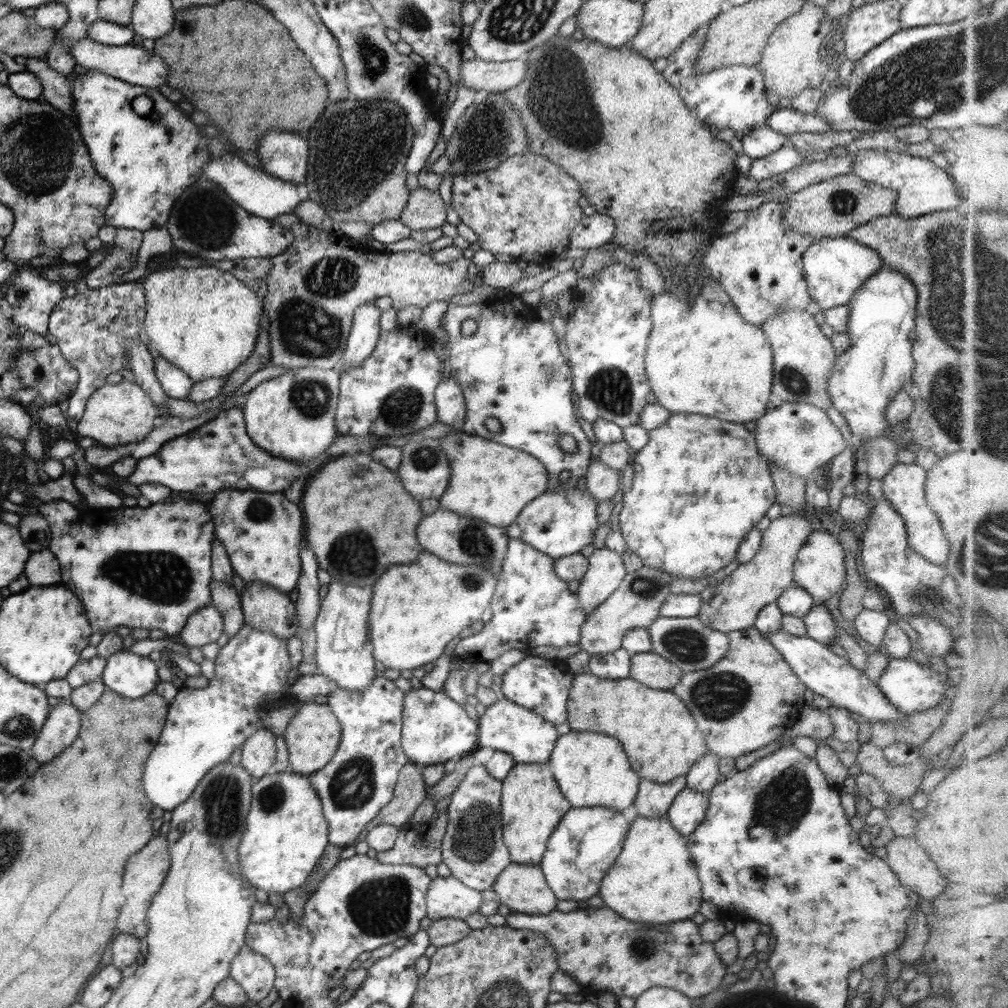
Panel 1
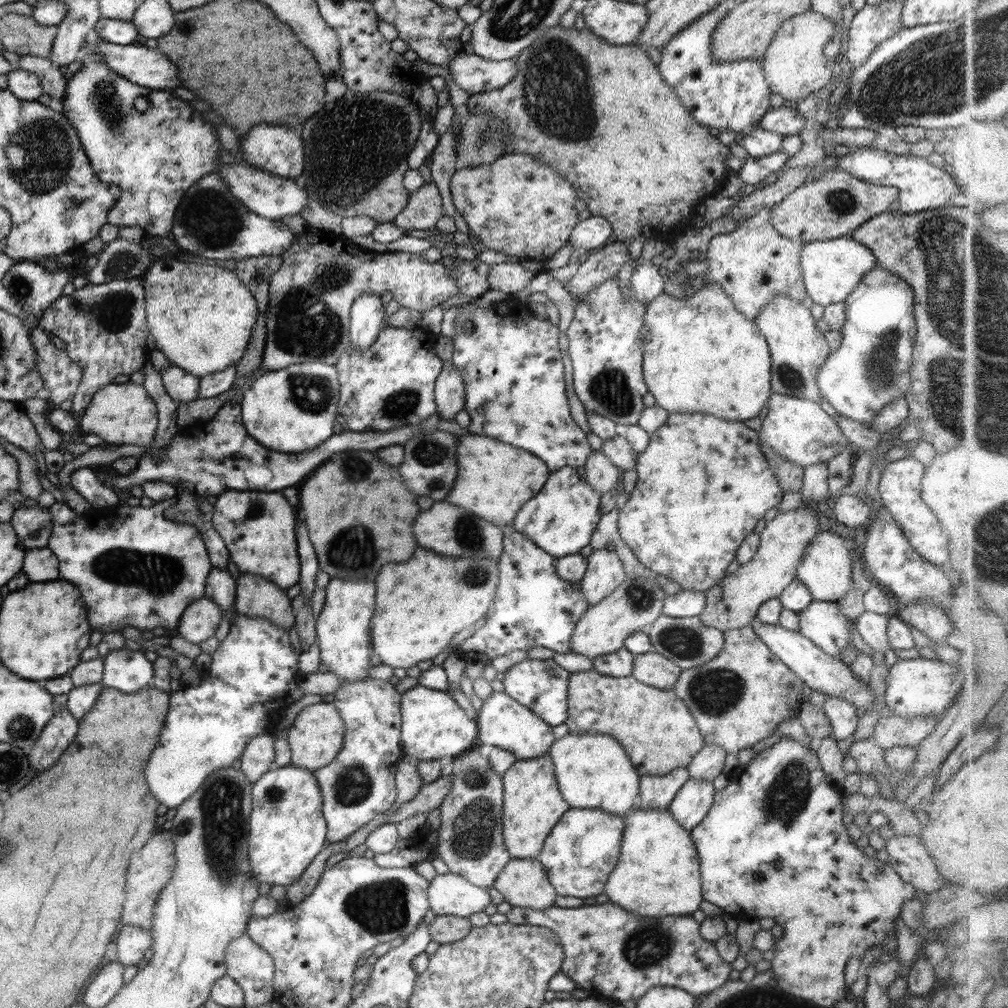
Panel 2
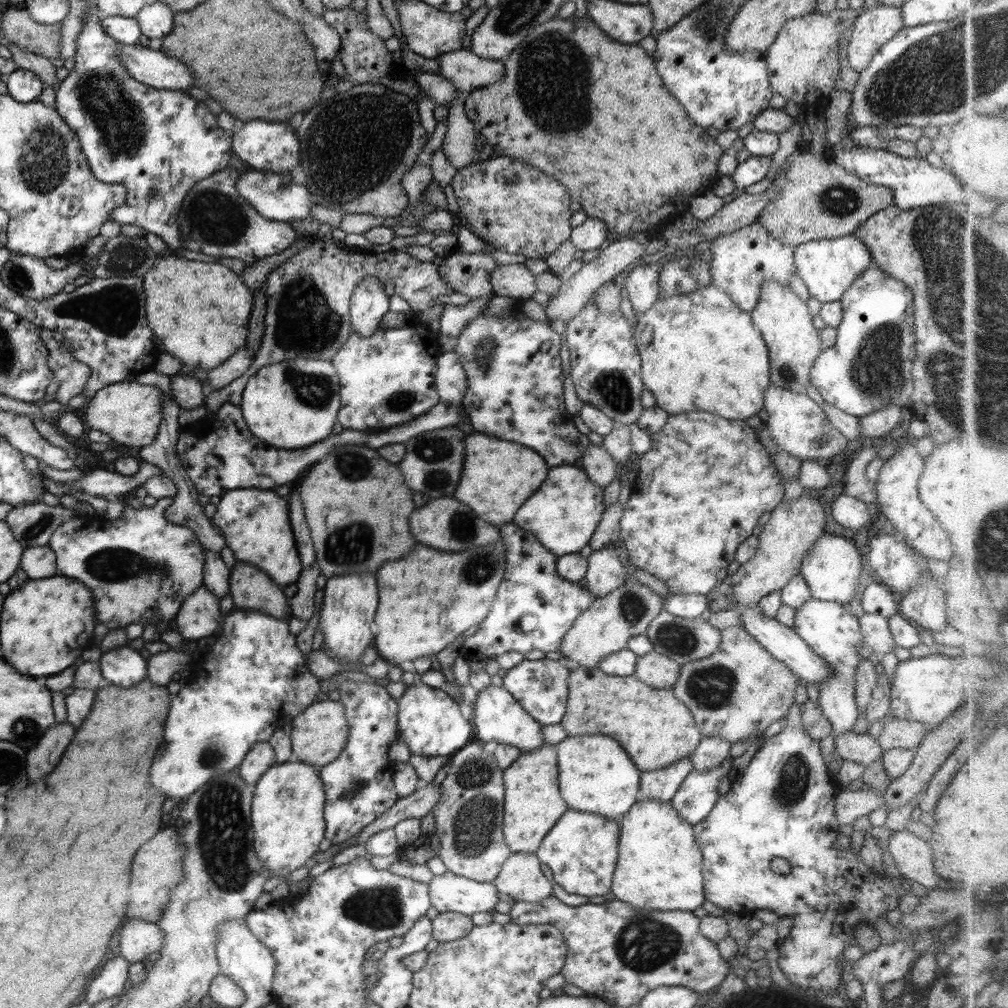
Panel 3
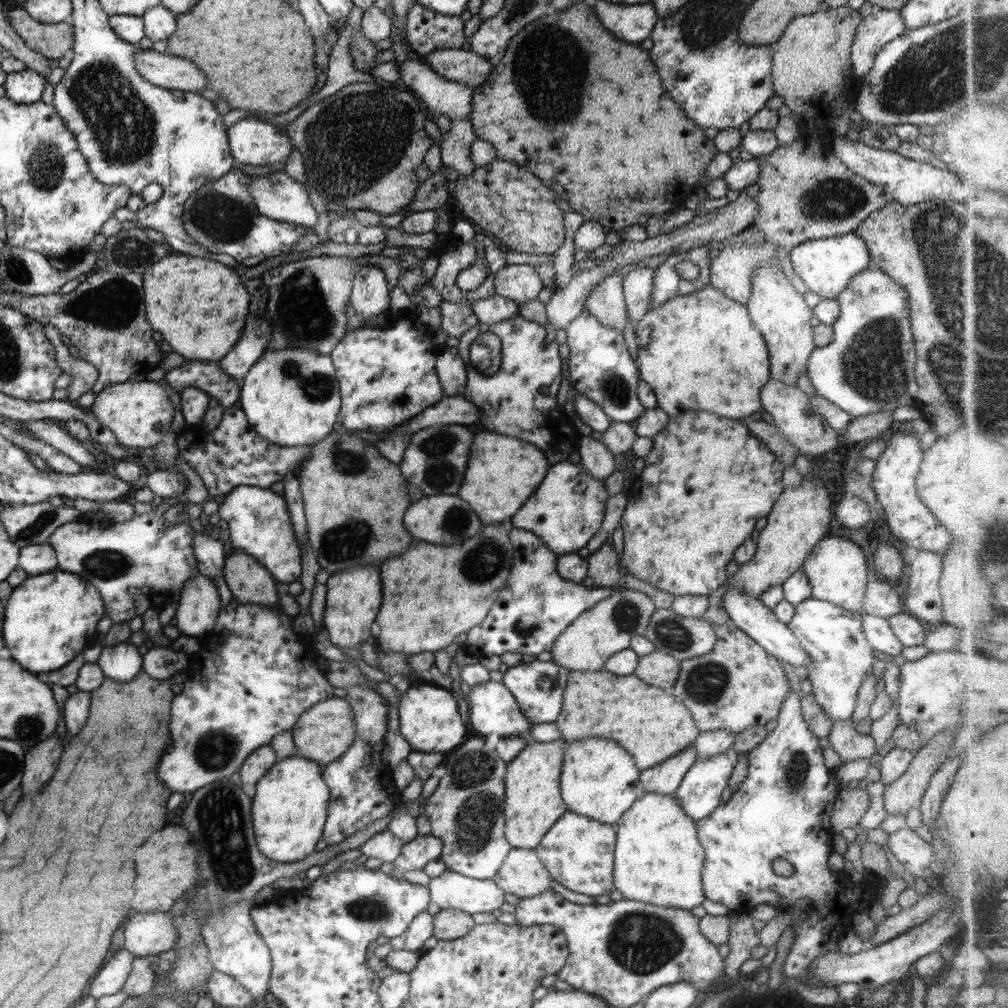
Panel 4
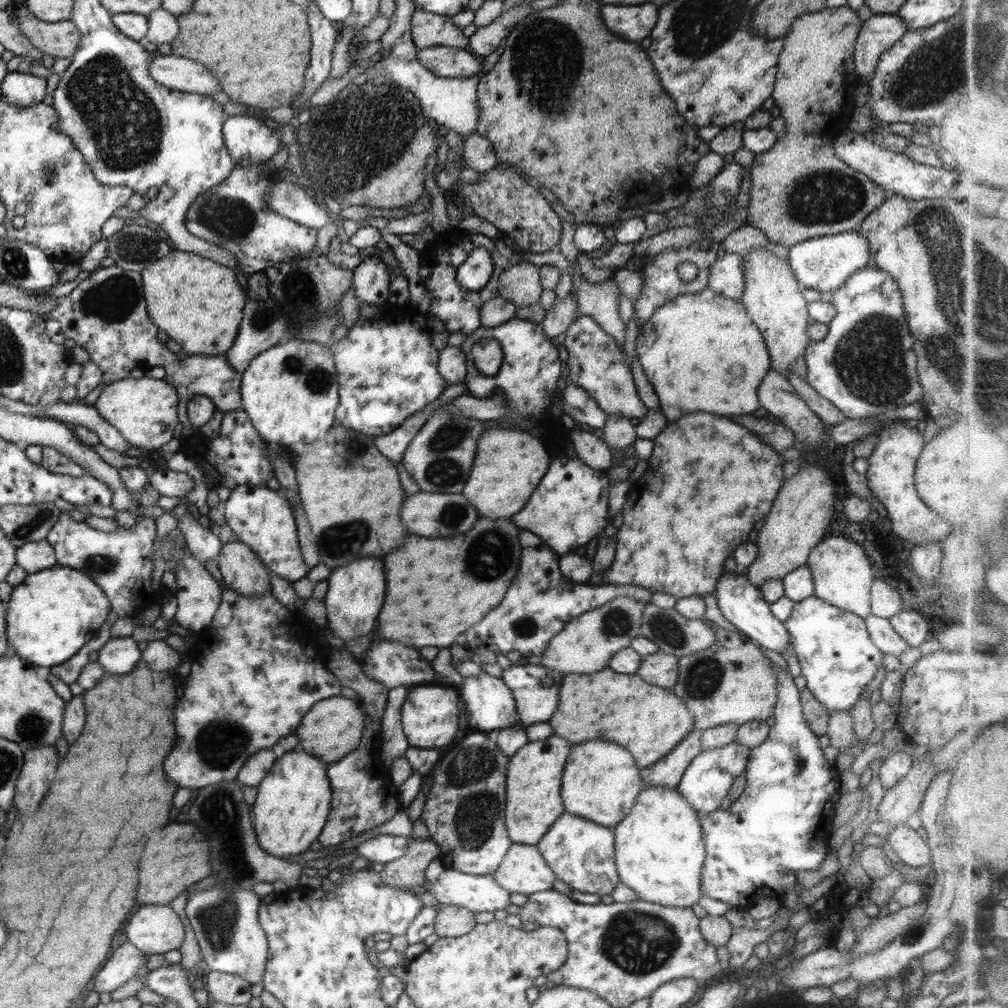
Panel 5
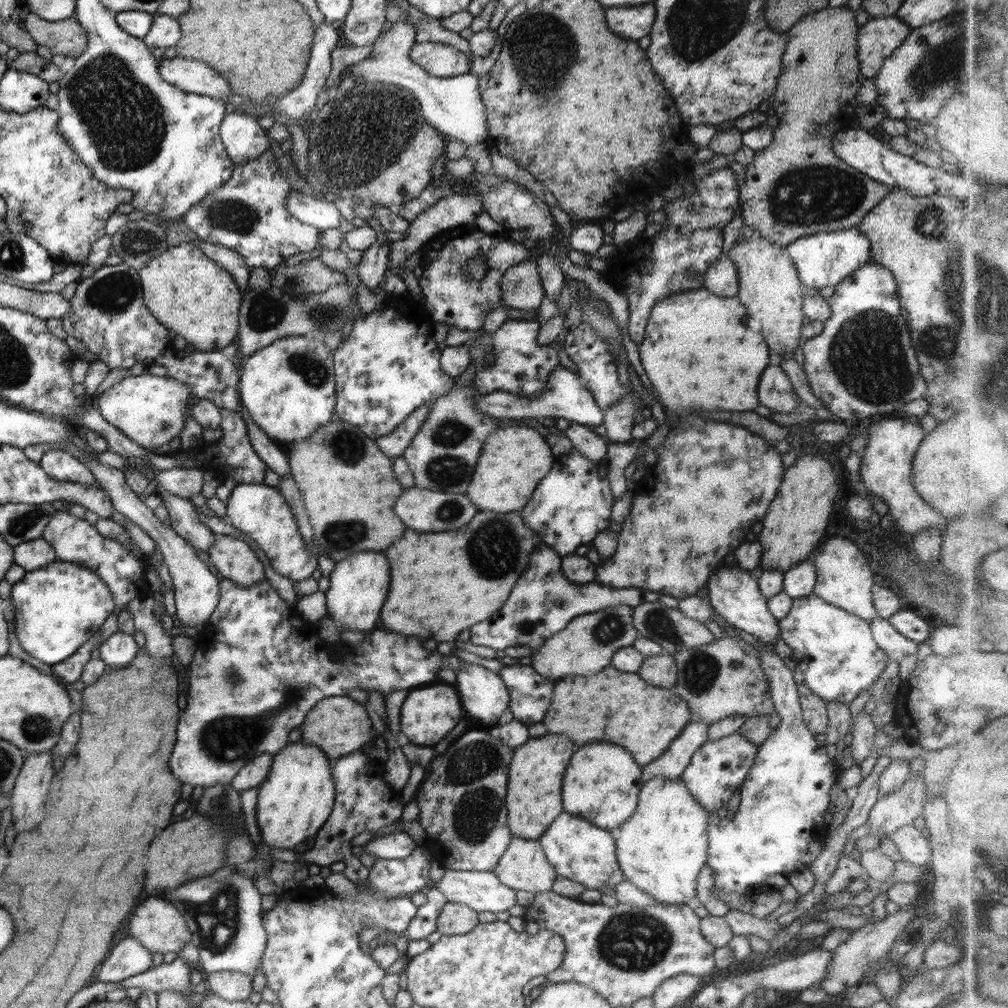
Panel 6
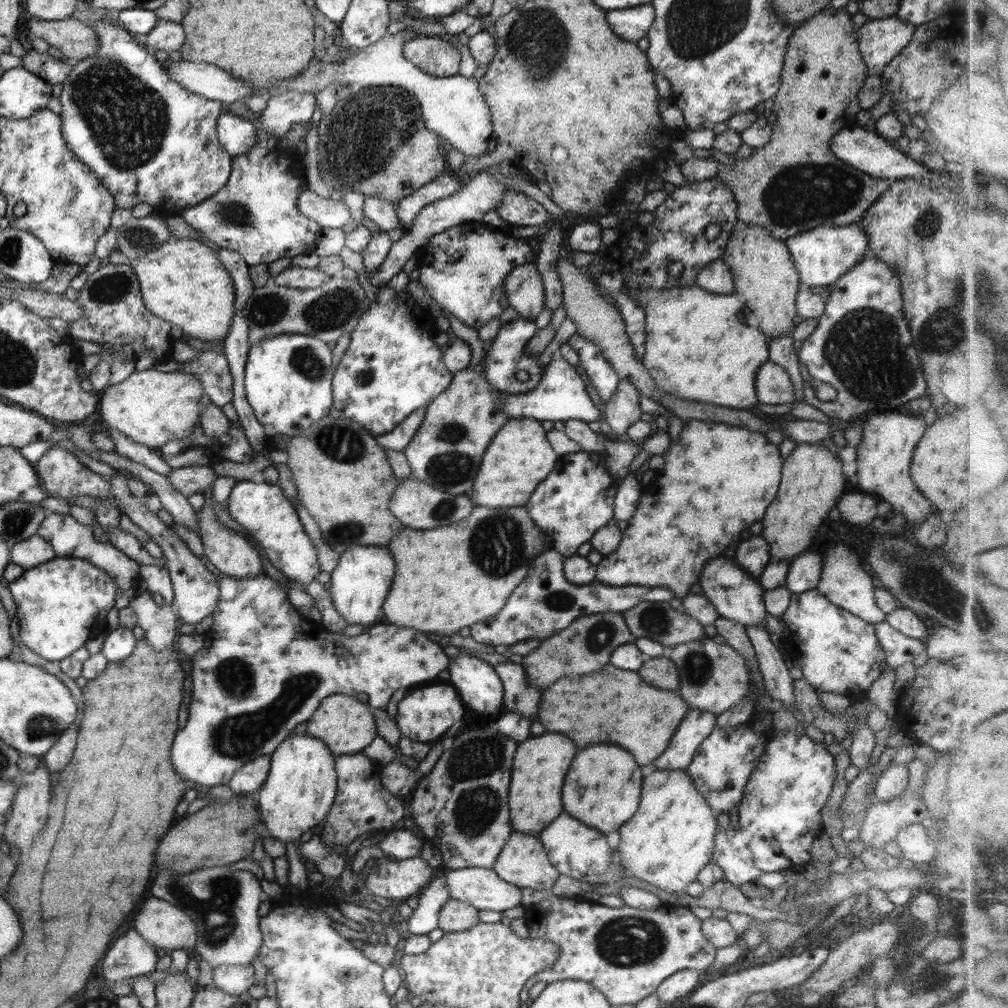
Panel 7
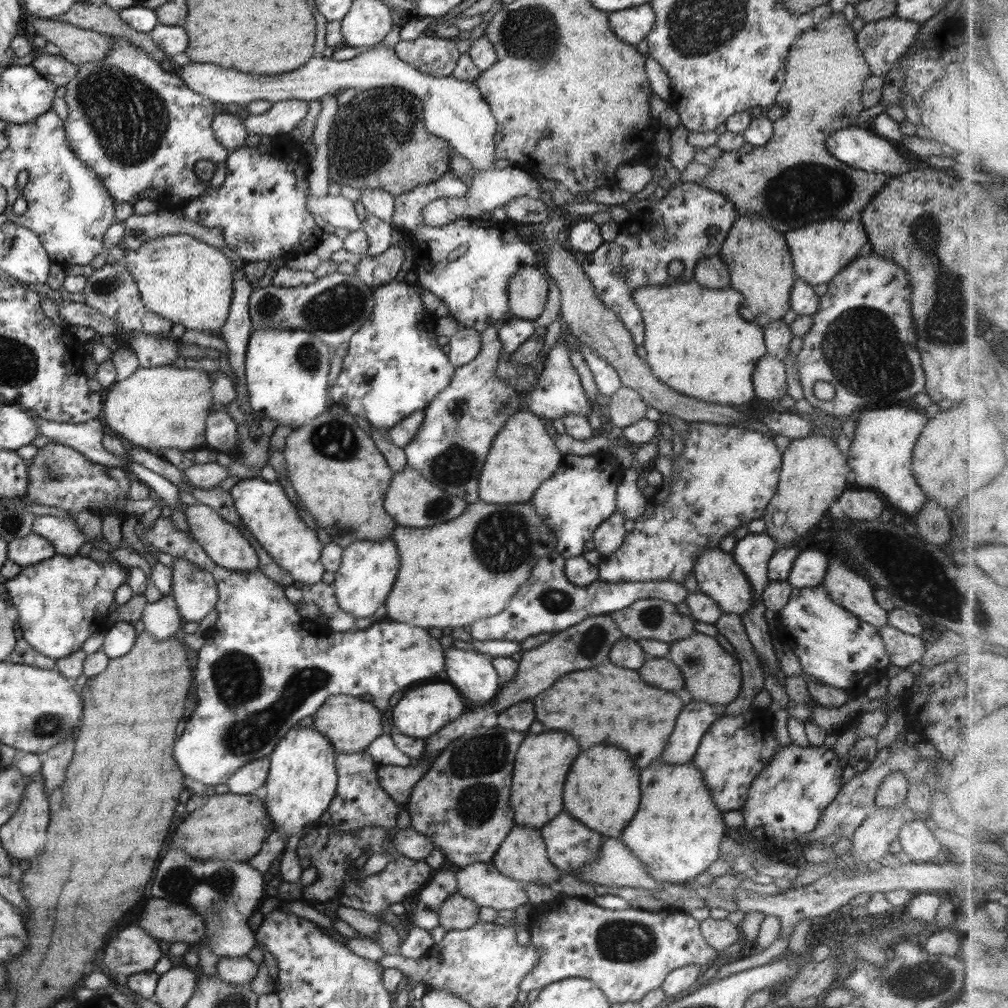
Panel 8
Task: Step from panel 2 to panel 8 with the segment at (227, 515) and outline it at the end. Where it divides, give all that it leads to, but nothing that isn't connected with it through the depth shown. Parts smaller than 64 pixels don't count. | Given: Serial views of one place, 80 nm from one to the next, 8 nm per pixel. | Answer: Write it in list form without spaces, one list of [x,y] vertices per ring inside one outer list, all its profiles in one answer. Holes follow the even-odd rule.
[[[250,478],[238,482],[230,494],[243,526],[275,562],[293,576],[295,584],[312,586],[323,580],[326,571],[320,560],[323,544],[316,538],[314,530],[308,528],[298,515],[296,505],[290,502],[280,483]]]

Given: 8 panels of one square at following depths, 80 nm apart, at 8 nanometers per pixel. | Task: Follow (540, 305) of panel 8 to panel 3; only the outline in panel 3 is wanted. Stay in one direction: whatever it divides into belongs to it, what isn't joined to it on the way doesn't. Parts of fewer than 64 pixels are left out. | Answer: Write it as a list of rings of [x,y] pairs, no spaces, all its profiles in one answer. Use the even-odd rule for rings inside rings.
[[[523,264],[499,265],[491,274],[494,294],[521,303],[537,291],[535,274]]]

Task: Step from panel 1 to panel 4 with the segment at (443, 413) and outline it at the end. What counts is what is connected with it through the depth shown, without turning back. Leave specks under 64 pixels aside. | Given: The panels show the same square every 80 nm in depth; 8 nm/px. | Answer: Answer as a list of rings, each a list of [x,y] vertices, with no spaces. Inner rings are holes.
[[[444,347],[435,360],[442,393],[450,396],[463,395],[467,383],[466,365],[456,347]]]

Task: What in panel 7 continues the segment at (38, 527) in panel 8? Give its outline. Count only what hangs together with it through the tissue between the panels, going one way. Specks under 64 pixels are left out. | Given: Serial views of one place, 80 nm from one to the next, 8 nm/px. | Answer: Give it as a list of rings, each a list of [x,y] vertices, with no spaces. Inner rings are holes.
[[[49,512],[46,520],[40,524],[39,535],[45,537],[56,550],[58,557],[84,559],[92,564],[98,565],[103,571],[109,572],[117,580],[117,590],[132,590],[136,596],[134,583],[140,579],[139,563],[131,559],[119,549],[116,549],[112,543],[102,543],[94,538],[92,528],[76,522],[71,515],[64,515]]]

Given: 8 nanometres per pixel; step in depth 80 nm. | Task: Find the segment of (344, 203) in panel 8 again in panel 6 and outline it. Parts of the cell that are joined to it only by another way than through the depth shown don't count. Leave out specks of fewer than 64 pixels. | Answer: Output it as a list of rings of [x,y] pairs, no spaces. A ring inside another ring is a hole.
[[[291,190],[286,199],[288,212],[304,224],[309,224],[322,231],[337,229],[344,217],[334,203],[314,198],[312,194],[304,194]]]

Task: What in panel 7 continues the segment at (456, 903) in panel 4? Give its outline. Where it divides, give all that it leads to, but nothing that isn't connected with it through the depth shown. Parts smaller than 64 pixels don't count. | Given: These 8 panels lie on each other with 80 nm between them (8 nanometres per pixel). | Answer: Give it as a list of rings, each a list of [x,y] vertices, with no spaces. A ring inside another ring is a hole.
[[[461,868],[445,873],[452,899],[470,904],[478,910],[503,912],[522,905],[522,892],[514,884],[502,880],[491,868]]]

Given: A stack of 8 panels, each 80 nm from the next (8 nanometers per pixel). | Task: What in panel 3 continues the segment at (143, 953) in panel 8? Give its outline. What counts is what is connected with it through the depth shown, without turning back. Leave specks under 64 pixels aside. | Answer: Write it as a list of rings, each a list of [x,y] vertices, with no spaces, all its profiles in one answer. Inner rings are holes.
[[[122,956],[108,960],[102,966],[102,972],[98,974],[97,979],[90,983],[89,992],[86,992],[86,1002],[94,1006],[103,1000],[118,997],[126,986],[129,965]]]

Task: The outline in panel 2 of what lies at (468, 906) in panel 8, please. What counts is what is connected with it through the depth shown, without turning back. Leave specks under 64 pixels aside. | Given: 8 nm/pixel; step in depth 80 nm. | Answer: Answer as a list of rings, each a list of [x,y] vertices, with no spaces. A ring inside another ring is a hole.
[[[436,915],[429,923],[431,940],[442,944],[452,944],[463,940],[471,932],[473,924],[468,920],[456,915]]]

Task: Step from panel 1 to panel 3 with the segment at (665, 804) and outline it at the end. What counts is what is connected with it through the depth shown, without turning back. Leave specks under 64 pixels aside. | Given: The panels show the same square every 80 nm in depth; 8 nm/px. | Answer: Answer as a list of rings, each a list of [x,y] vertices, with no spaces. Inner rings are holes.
[[[691,757],[679,760],[664,768],[641,772],[639,780],[640,800],[658,799],[671,801],[684,779],[694,771]]]

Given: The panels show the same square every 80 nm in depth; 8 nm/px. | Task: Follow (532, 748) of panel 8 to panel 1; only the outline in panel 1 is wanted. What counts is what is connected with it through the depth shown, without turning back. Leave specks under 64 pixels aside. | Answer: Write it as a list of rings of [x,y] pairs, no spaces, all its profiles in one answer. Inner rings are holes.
[[[549,761],[542,764],[515,763],[501,781],[503,841],[508,847],[512,863],[538,865],[546,850],[548,839],[562,820],[562,816],[573,806],[564,798],[549,769]]]

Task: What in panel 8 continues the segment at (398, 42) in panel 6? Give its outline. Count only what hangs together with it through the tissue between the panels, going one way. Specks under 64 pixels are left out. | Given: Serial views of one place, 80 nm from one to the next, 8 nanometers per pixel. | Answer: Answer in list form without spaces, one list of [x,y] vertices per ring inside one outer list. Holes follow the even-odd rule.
[[[382,44],[374,46],[373,50],[370,50],[364,54],[358,54],[351,60],[334,60],[332,57],[314,56],[310,60],[303,64],[302,67],[293,70],[292,72],[282,73],[279,75],[261,75],[261,74],[246,74],[246,72],[238,72],[238,70],[228,70],[228,68],[220,68],[216,64],[204,64],[204,63],[188,63],[188,65],[181,66],[182,69],[178,72],[178,76],[187,85],[188,88],[194,90],[202,96],[208,97],[216,104],[248,104],[254,102],[254,100],[269,100],[270,102],[282,102],[283,100],[290,100],[291,98],[297,98],[298,100],[318,100],[326,94],[337,95],[339,92],[348,90],[348,88],[355,88],[357,91],[371,90],[371,88],[378,87],[399,87],[405,92],[412,93],[422,101],[423,108],[423,120],[428,132],[439,136],[446,140],[451,146],[452,153],[460,154],[464,158],[470,160],[472,164],[472,175],[478,174],[481,170],[488,170],[490,168],[496,168],[495,164],[497,156],[495,155],[494,134],[498,132],[497,123],[491,109],[487,102],[482,98],[481,92],[477,86],[472,85],[471,82],[465,80],[458,80],[452,76],[450,77],[430,77],[415,68],[412,68],[409,64],[406,64],[403,60],[400,60],[394,48],[387,47]]]

